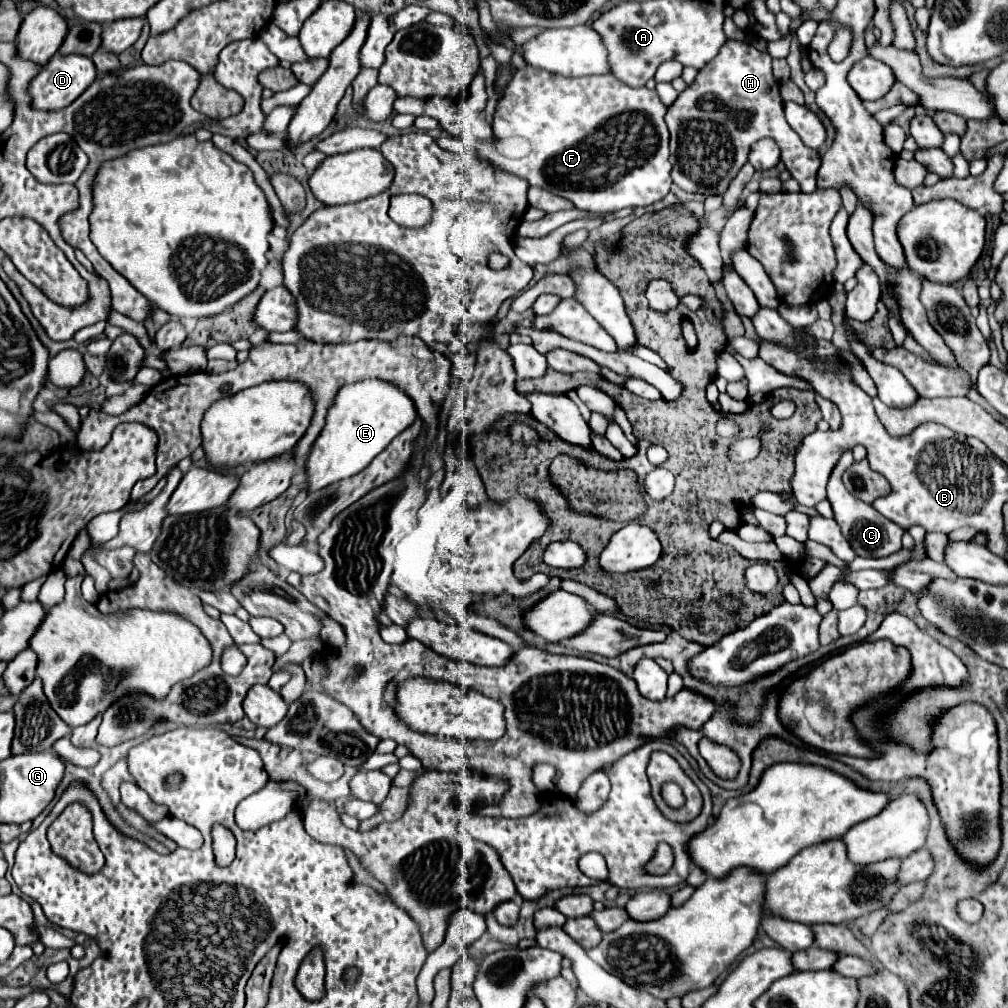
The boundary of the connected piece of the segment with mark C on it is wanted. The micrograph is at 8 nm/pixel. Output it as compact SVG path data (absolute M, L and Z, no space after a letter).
M846 450L838 464L834 466L830 480L828 480L828 502L832 504L832 512L834 512L834 520L838 522L844 538L848 540L848 544L852 546L852 550L856 552L856 556L864 556L864 558L882 558L882 556L890 556L894 552L898 552L902 548L902 534L904 530L896 524L892 524L890 520L886 520L880 512L876 512L870 504L858 500L856 496L852 496L844 484L842 484L842 472L854 462L852 458L852 450Z

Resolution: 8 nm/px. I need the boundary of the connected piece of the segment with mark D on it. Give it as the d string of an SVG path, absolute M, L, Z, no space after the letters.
M56 54L44 68L42 72L32 80L28 92L32 96L32 104L38 110L58 110L66 108L66 104L72 104L96 78L96 68L88 56L80 54Z

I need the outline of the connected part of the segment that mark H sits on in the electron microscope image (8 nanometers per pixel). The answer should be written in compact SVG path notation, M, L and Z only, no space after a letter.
M728 40L718 56L706 64L696 76L696 80L678 94L676 102L668 108L666 124L670 130L670 164L672 164L672 180L686 192L700 192L700 194L724 194L730 180L738 174L738 170L746 164L750 146L756 140L772 138L782 150L782 162L794 180L798 180L802 192L816 190L816 172L820 168L820 156L816 150L808 148L798 134L788 126L784 118L782 98L778 84L772 76L772 56L768 52L758 52L748 42Z

